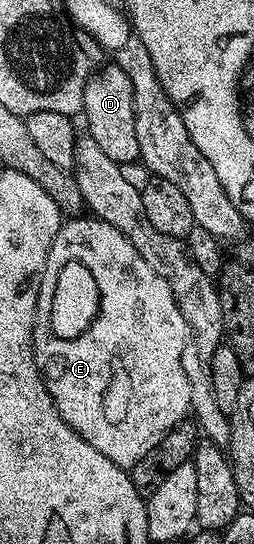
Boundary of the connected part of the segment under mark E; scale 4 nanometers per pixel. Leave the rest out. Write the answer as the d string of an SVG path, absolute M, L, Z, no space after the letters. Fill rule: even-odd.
M72 216L61 221L60 230L52 241L49 263L59 268L65 262L80 262L94 274L100 293L100 309L88 330L76 339L50 336L44 324L35 327L32 345L36 347L36 362L44 383L66 424L78 432L102 456L114 464L131 468L166 436L168 430L189 417L192 401L186 372L182 372L182 348L190 341L188 325L170 292L170 284L138 256L138 248L110 224L95 216Z

